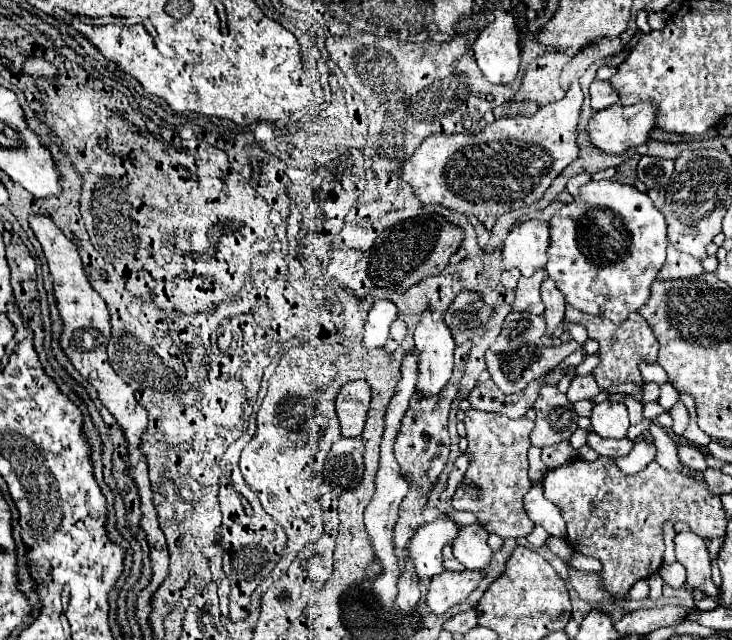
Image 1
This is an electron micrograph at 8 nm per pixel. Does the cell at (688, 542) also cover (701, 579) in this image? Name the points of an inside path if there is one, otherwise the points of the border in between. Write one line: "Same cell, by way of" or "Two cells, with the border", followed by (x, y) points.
Same cell, by way of (691, 562)

